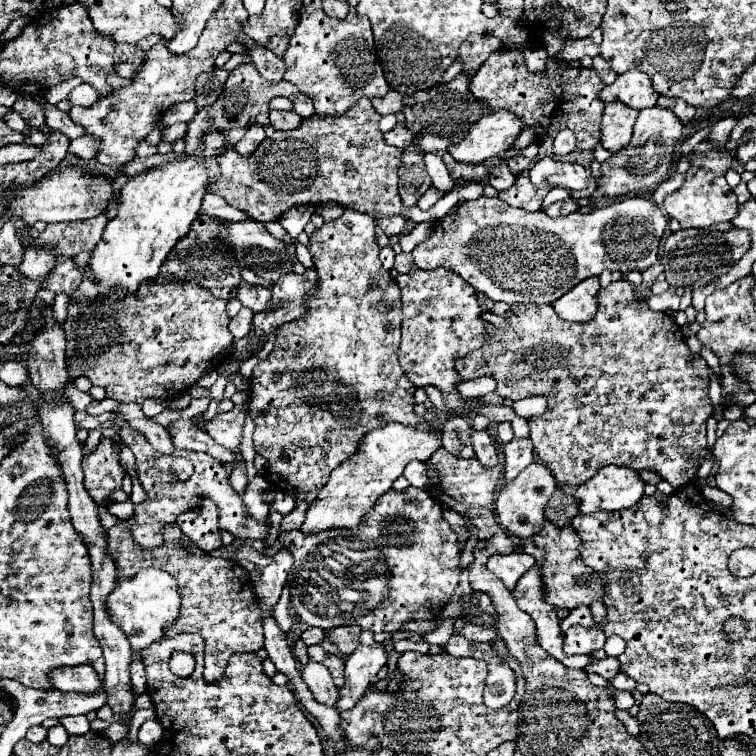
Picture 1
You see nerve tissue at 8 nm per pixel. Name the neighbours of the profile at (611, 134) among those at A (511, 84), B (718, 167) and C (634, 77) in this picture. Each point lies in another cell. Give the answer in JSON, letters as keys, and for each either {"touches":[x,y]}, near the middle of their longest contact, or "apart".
{"A":{"touches":[600,122]},"B":"apart","C":{"touches":[623,104]}}

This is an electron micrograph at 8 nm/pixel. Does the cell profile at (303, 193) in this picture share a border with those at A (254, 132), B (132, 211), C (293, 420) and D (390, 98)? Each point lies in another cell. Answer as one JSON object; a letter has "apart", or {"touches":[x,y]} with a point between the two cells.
{"A":{"touches":[253,151]},"B":{"touches":[219,168]},"C":{"touches":[363,212]},"D":{"touches":[375,108]}}

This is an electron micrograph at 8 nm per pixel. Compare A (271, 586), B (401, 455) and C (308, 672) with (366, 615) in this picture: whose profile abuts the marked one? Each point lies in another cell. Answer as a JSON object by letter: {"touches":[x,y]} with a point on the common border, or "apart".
{"A":{"touches":[291,565]},"B":{"touches":[347,527]},"C":"apart"}

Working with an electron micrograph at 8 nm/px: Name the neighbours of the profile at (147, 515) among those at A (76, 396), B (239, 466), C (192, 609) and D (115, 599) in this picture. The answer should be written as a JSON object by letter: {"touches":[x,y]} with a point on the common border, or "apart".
{"A":"apart","B":{"touches":[233,487]},"C":{"touches":[143,547]},"D":"apart"}

